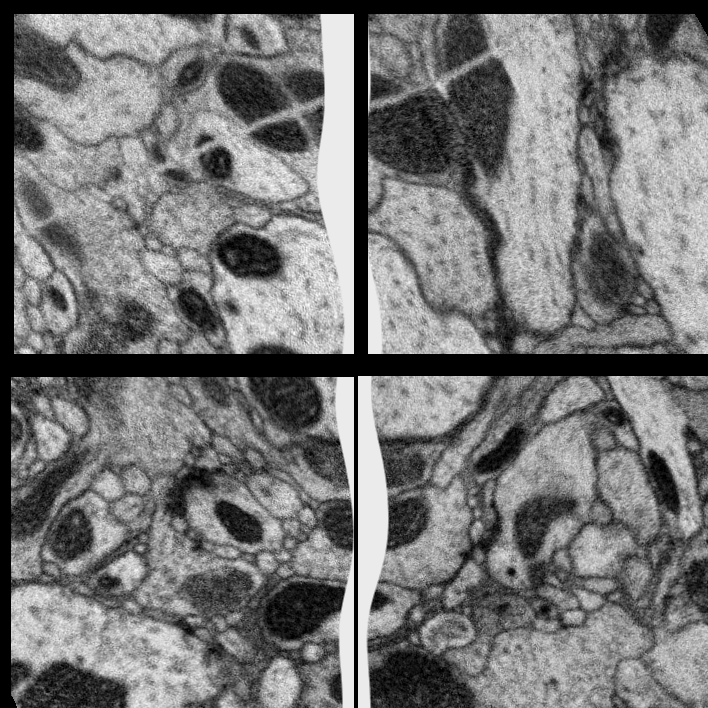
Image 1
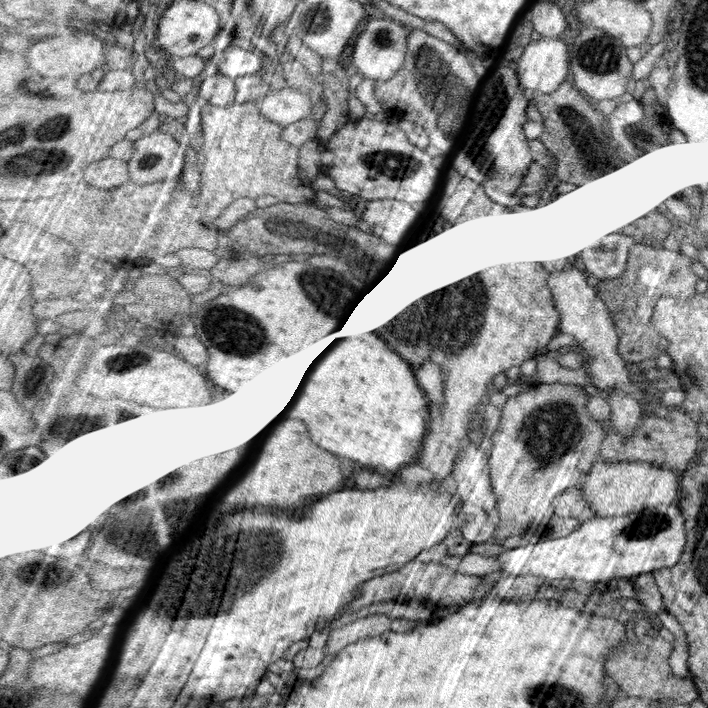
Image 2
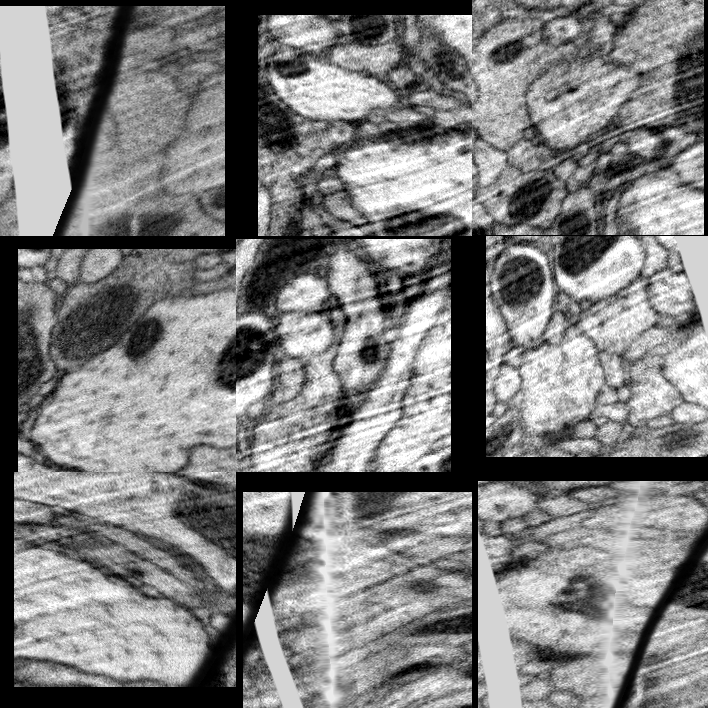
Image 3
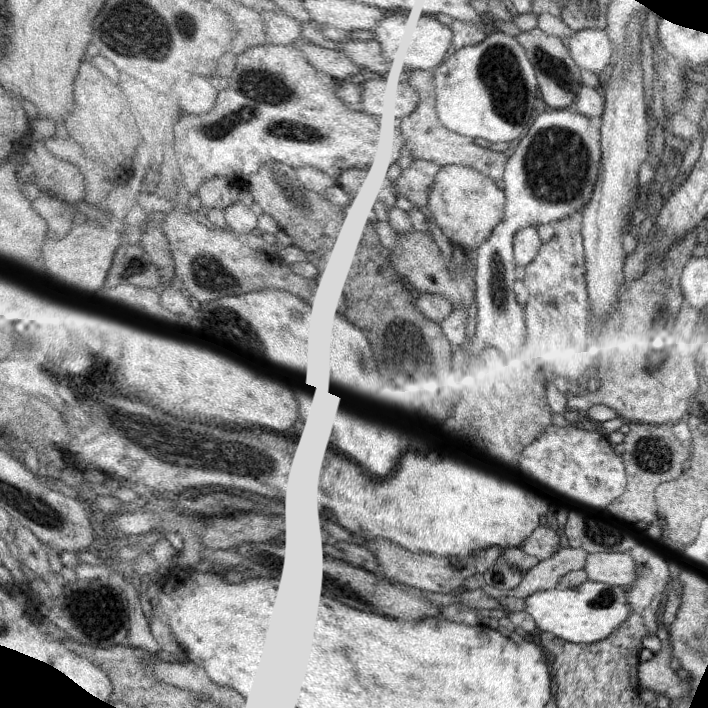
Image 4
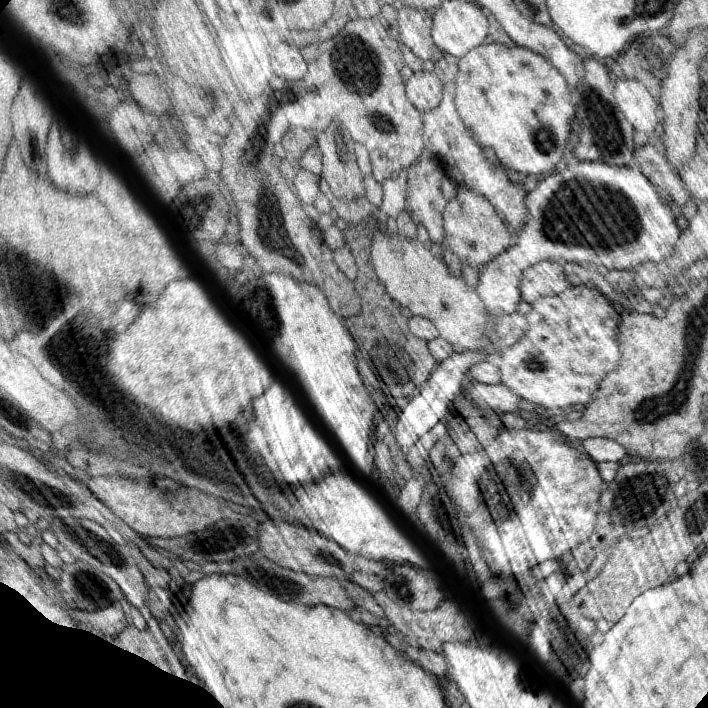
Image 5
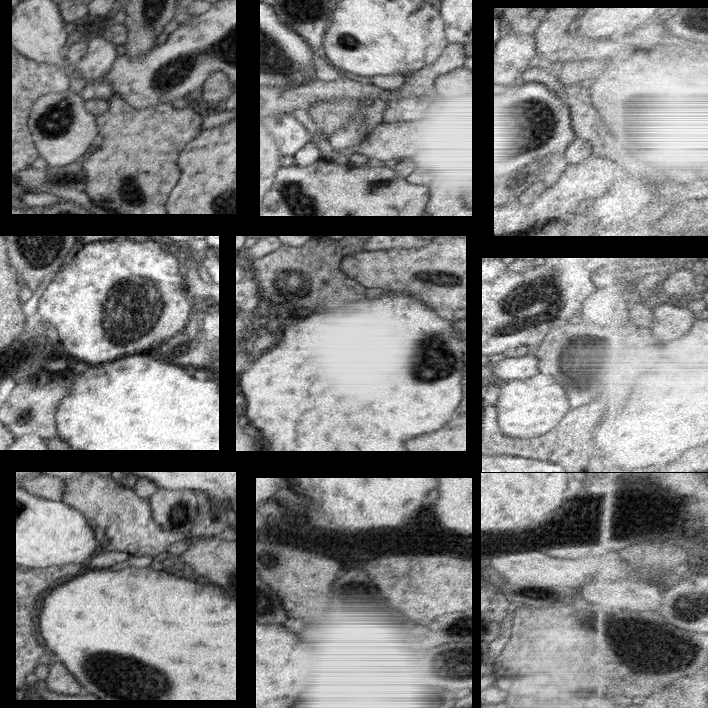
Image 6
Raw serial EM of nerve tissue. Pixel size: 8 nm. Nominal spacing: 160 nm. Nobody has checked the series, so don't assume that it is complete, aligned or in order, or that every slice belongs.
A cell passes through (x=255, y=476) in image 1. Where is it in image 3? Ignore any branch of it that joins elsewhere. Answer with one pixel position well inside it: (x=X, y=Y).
(x=99, y=261)

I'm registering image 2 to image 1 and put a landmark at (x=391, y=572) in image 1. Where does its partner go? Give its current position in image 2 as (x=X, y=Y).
(x=478, y=210)

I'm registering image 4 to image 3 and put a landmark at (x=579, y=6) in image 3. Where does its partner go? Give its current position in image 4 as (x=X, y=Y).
(x=608, y=410)

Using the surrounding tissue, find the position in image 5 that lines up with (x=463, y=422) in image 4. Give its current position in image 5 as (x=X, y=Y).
(x=412, y=413)

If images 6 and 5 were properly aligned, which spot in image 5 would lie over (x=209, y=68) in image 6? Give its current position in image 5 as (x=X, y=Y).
(x=645, y=273)

